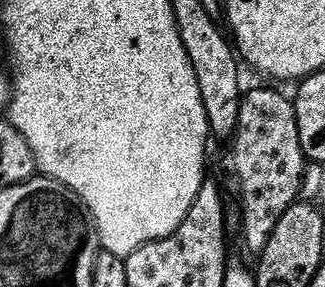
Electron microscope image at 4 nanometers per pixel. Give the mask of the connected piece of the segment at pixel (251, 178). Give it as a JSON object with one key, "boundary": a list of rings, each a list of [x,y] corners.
{"boundary":[[[266,86],[270,87],[254,87],[241,96],[239,113],[232,119],[234,136],[230,139],[230,179],[238,194],[242,243],[251,253],[264,249],[276,221],[280,221],[280,213],[296,202],[308,162],[296,133],[293,98],[281,95],[274,88],[277,86]]]}

